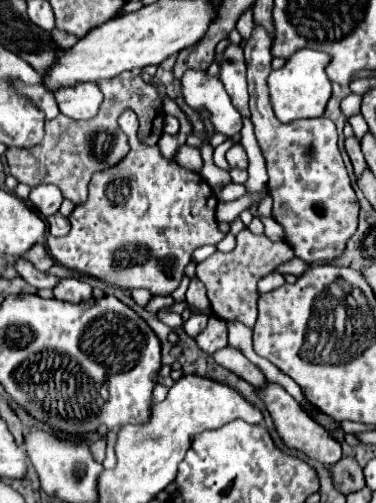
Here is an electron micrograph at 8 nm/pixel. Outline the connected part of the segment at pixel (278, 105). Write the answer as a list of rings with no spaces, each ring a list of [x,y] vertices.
[[[302,48],[296,52],[280,70],[272,70],[268,76],[268,92],[270,104],[280,122],[294,122],[302,118],[318,118],[324,114],[326,102],[330,98],[330,80],[324,72],[330,56],[324,52],[316,52],[310,48]]]

